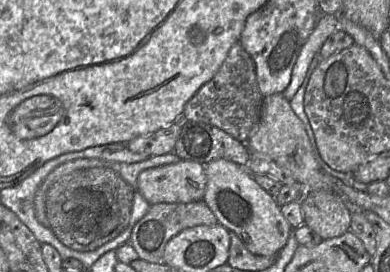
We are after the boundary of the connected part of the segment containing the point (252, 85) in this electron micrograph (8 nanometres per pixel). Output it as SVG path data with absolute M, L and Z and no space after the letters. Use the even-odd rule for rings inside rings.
M234 44L215 76L205 83L186 103L182 120L205 123L222 129L236 140L246 143L257 130L263 106L255 71L250 55L239 44Z

